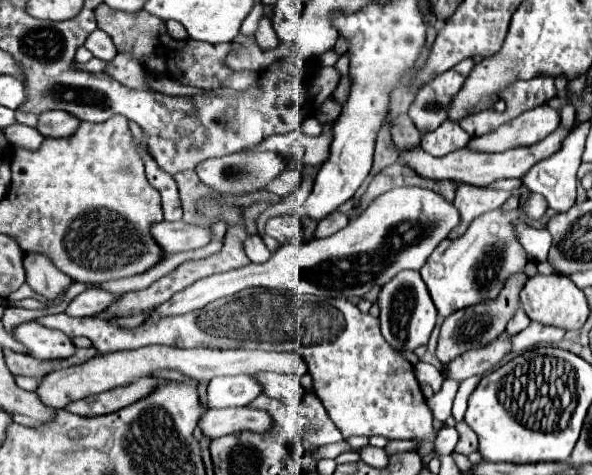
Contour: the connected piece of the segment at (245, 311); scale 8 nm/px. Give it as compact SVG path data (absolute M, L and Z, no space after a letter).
M258 287L218 299L202 309L160 317L132 329L120 327L106 317L70 317L66 313L42 317L38 323L60 329L68 337L88 337L98 355L144 345L298 351L306 355L316 395L344 439L354 435L418 439L418 455L422 457L428 457L434 447L432 411L426 405L412 363L402 351L386 343L380 333L380 321L370 313L362 313L348 299L318 299L316 295L290 295L290 291Z

